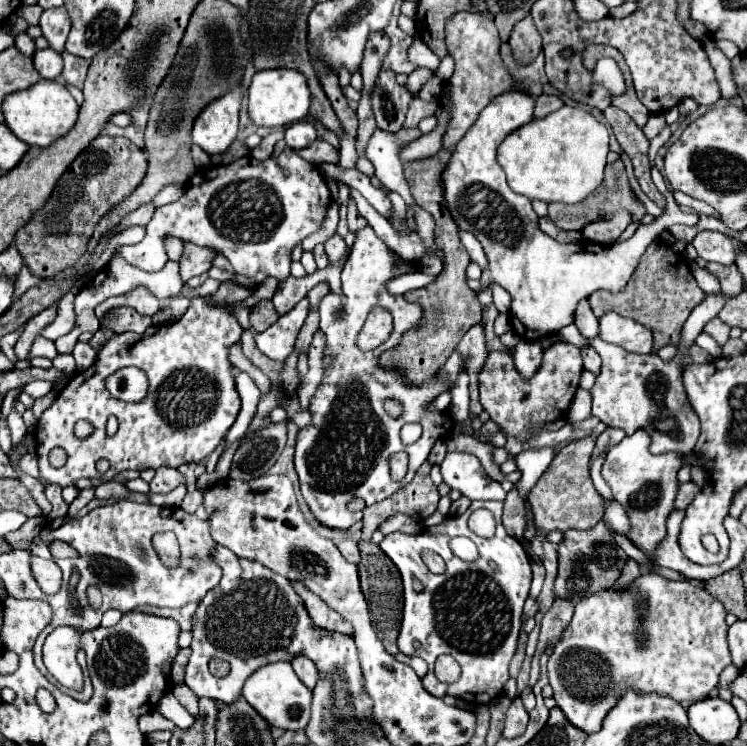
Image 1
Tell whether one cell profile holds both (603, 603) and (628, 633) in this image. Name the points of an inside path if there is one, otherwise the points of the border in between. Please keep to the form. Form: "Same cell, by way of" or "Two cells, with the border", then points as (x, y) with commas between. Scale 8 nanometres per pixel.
Same cell, by way of (623, 612)

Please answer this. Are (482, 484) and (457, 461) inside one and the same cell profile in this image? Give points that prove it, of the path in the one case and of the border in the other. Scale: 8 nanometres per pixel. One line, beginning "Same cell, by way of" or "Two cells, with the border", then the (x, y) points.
Same cell, by way of (479, 483)

